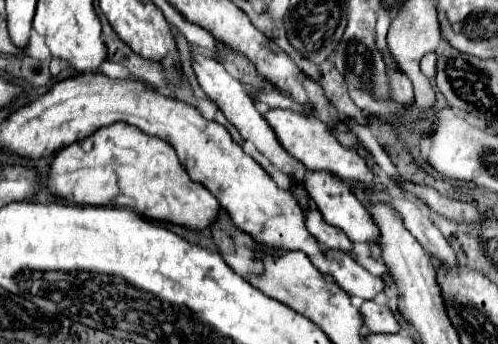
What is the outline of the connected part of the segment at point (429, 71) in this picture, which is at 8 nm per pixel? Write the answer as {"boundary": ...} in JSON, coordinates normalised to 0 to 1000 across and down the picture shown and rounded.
{"boundary":[[[867,151],[867,157],[855,157],[855,163],[847,169],[847,180],[843,180],[847,215],[859,221],[859,227],[871,227],[871,186],[876,186],[876,157],[871,157],[871,151]]]}

